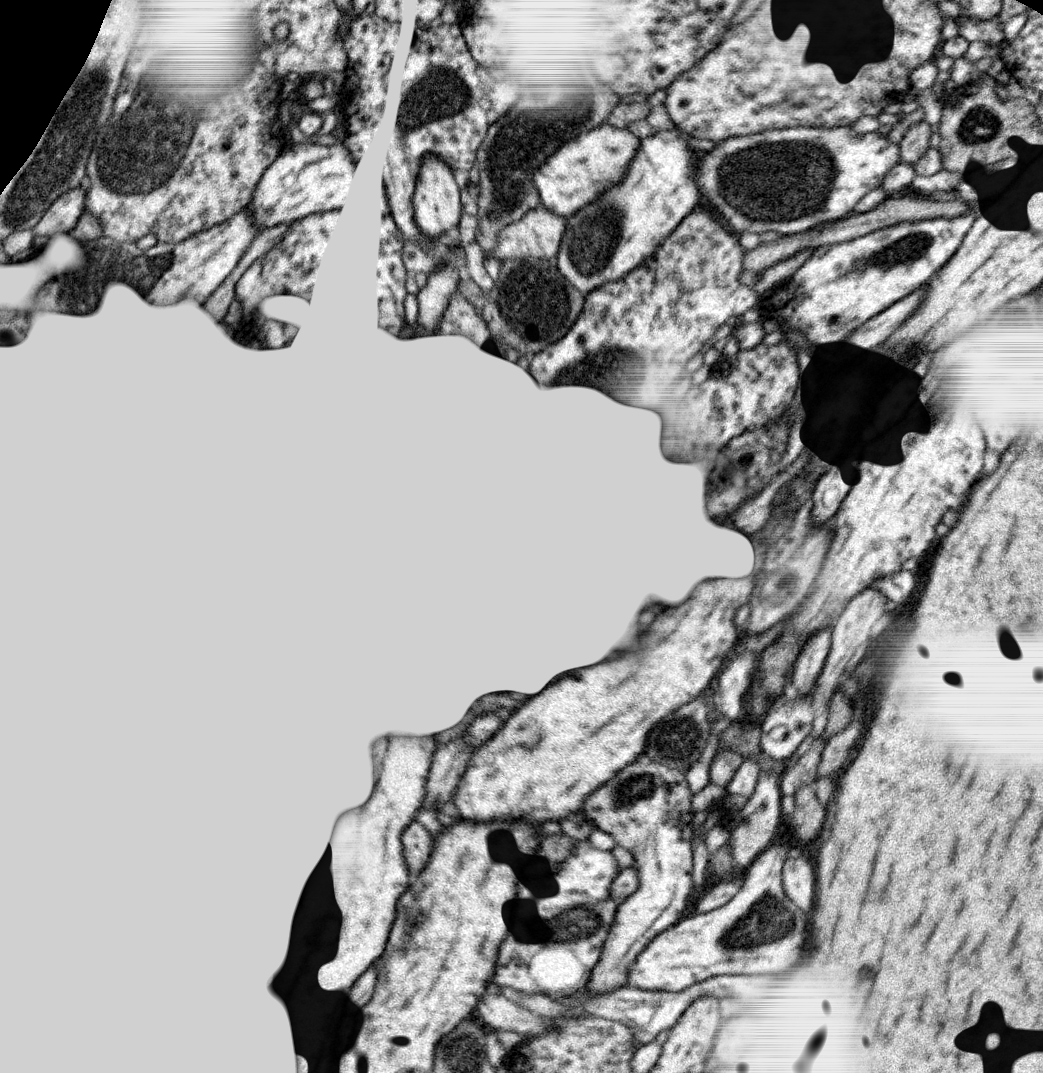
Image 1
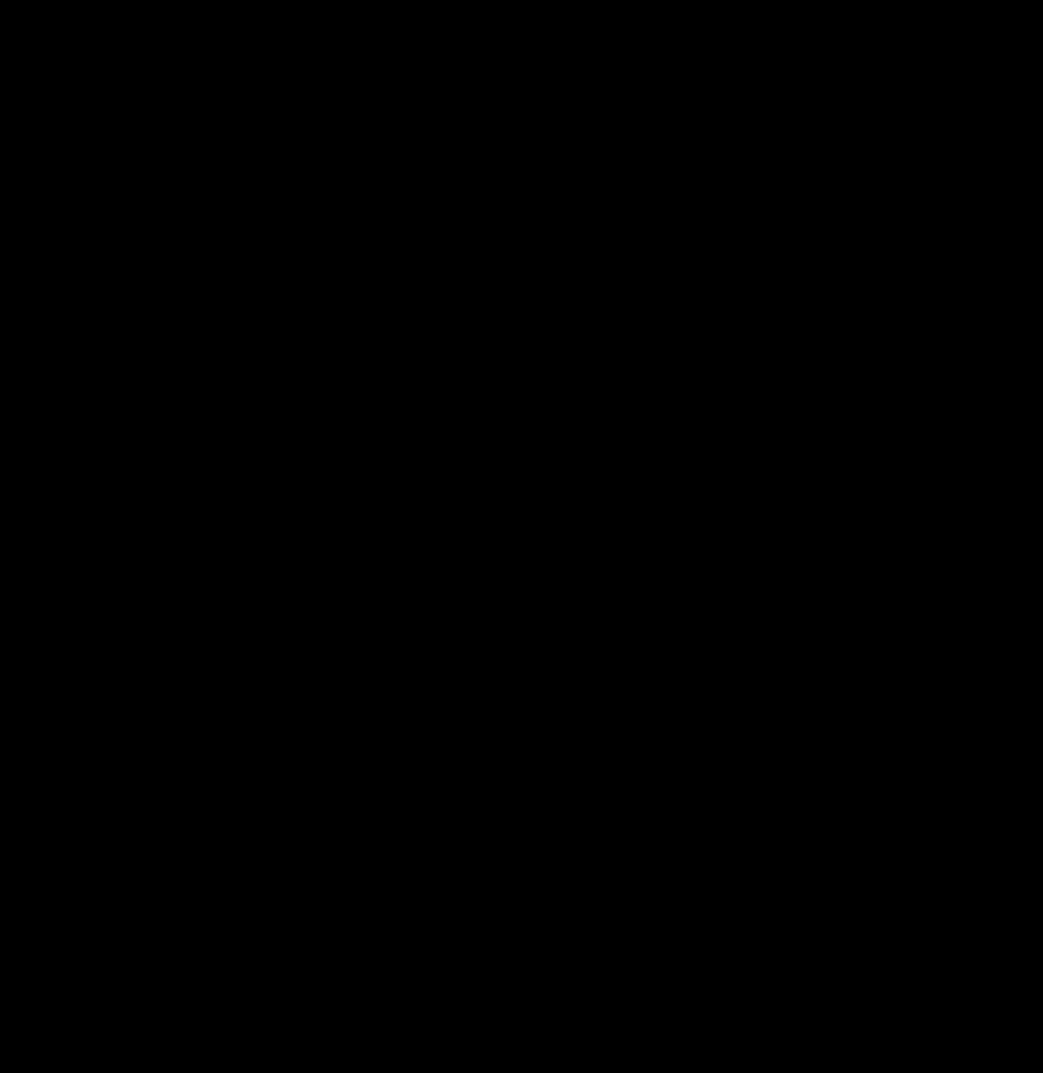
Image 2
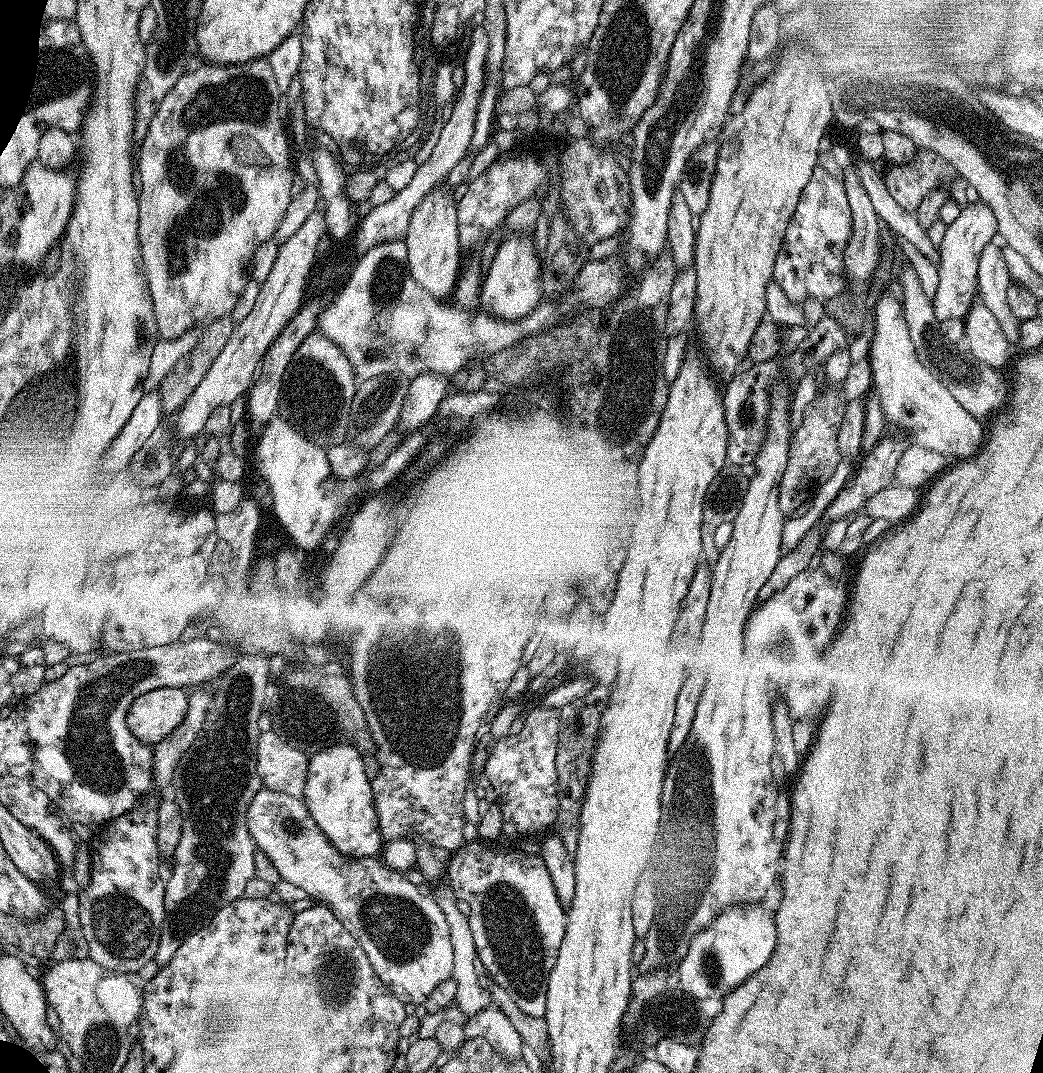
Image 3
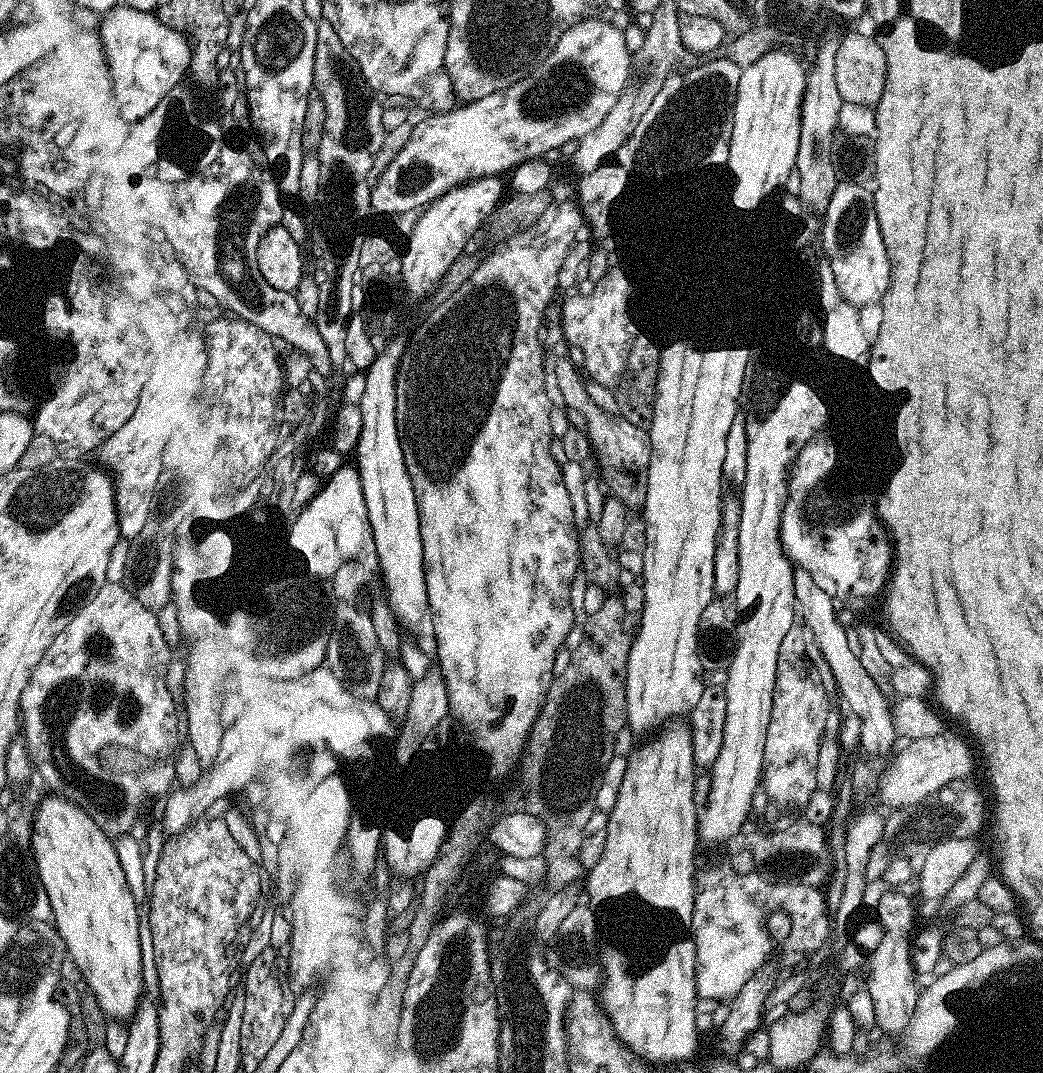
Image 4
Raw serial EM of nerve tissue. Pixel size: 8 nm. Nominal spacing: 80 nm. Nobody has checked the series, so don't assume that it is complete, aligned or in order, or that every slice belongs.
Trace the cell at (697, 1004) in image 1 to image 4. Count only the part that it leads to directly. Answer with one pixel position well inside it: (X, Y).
(891, 985)

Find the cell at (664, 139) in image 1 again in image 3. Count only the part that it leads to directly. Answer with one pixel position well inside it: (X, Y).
(339, 799)

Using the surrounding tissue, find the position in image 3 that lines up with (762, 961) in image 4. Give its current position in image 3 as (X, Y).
(855, 212)

